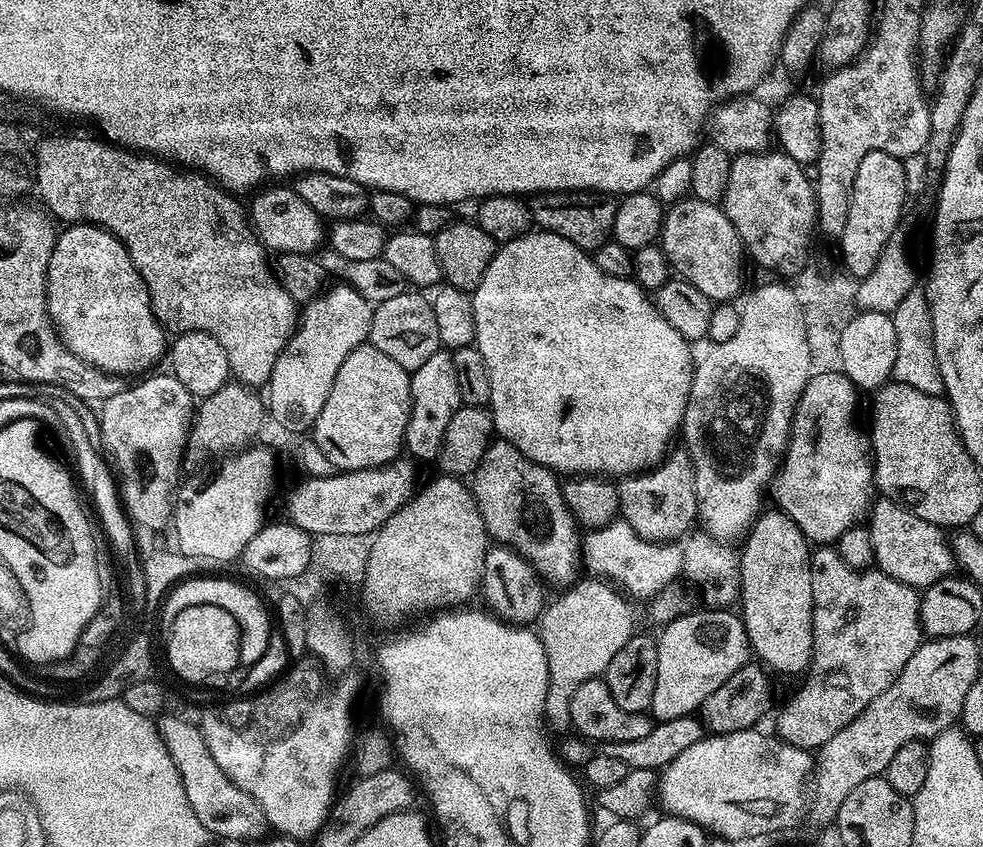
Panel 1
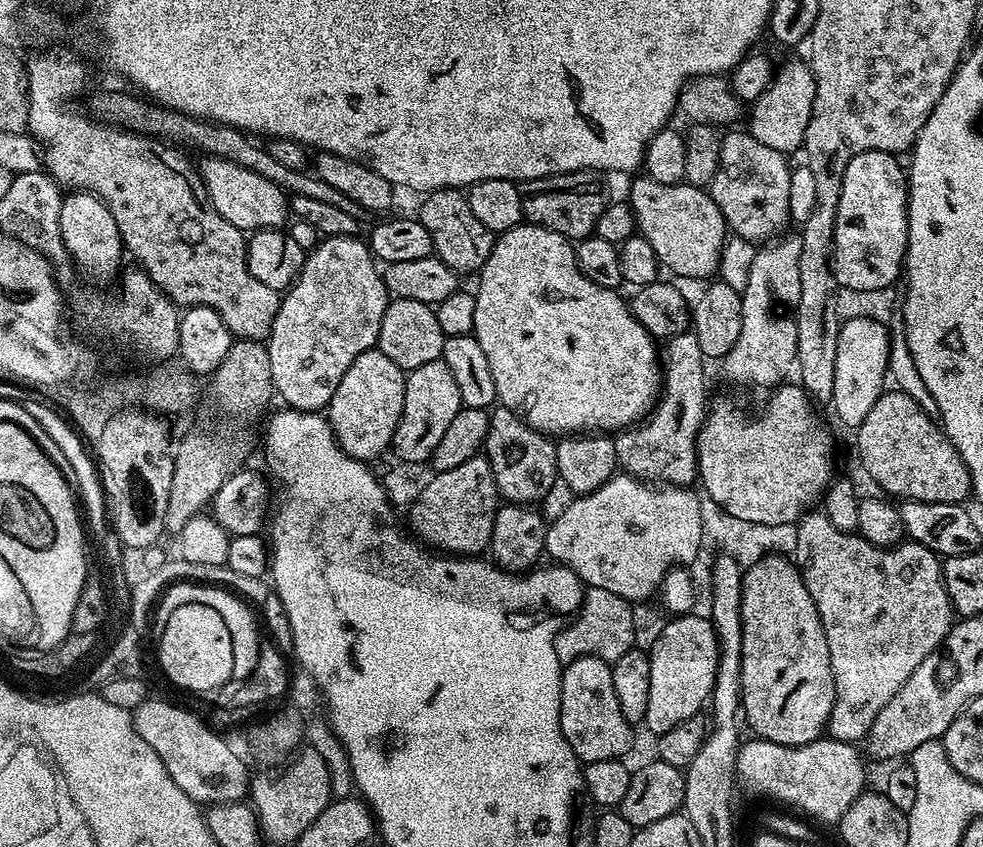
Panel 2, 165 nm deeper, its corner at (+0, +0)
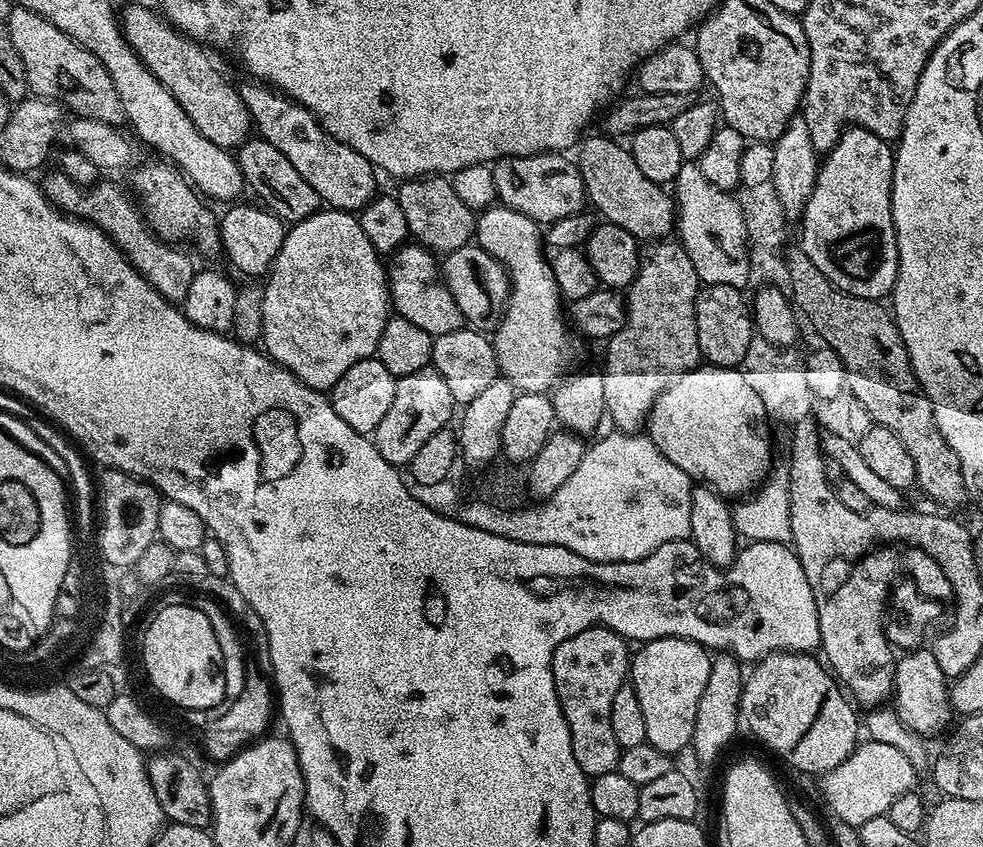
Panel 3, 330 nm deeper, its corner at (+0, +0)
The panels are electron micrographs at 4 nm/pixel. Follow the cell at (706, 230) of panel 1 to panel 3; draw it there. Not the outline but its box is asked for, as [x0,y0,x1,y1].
[578,135,677,242]

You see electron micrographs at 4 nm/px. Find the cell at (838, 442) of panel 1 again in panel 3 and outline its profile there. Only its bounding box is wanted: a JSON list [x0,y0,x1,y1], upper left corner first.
[646,366,772,498]

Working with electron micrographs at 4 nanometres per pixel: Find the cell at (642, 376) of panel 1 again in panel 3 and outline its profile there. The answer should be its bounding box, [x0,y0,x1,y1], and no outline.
[474,206,580,393]

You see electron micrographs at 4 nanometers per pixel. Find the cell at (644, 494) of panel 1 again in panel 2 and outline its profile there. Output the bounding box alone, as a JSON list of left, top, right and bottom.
[615,330,710,486]

